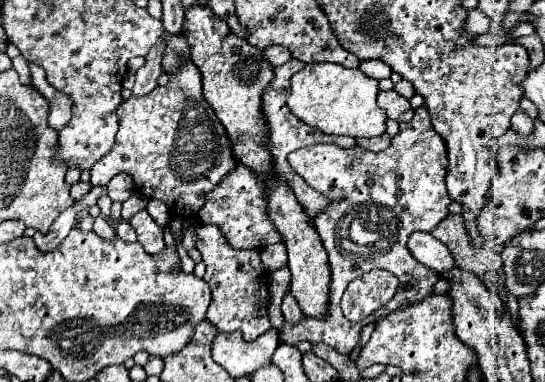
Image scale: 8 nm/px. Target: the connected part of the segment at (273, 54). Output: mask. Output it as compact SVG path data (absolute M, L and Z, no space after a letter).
M269 46L269 48L265 48L265 60L271 66L281 66L281 64L289 62L291 56L289 56L289 50L285 50L281 46Z

